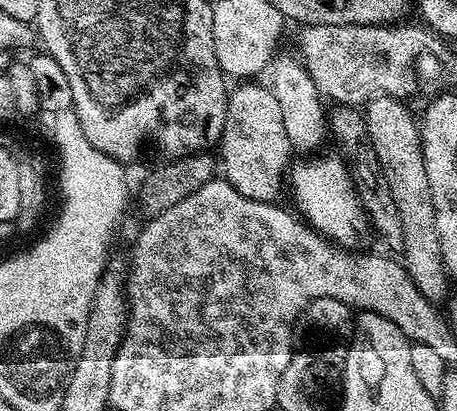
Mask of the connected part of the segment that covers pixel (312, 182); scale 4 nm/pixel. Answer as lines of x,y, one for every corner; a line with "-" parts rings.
315,155
310,159
303,159
299,166
296,164
289,173
289,189
295,192
294,208
302,214
311,228
323,234
328,241
351,247
359,233
369,229
369,218
359,200
359,191
351,180
346,160
342,156
334,156
321,160

